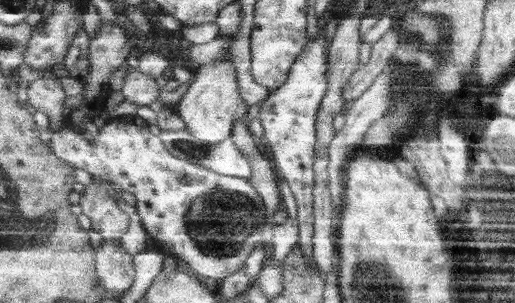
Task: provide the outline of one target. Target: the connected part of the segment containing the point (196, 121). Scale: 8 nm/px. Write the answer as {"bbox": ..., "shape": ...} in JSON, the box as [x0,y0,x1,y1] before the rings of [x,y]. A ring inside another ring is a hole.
{"bbox":[177,60,248,144],"shape":[[[216,60],[201,64],[194,71],[191,86],[177,109],[192,135],[206,143],[215,144],[233,137],[235,121],[245,119],[248,107],[238,85],[237,67],[228,60]]]}

